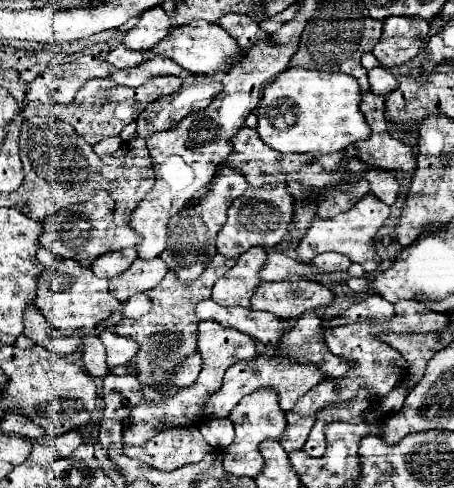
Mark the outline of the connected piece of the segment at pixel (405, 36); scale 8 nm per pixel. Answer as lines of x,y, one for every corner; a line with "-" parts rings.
388,17
384,21
382,37
376,43
376,47
372,49
372,53
378,59
380,67
385,69
393,68
394,66
399,67
404,63
408,63
419,53
420,49
424,47
424,37
428,36
429,31
430,27
426,21
413,23
410,19
404,19
404,17

